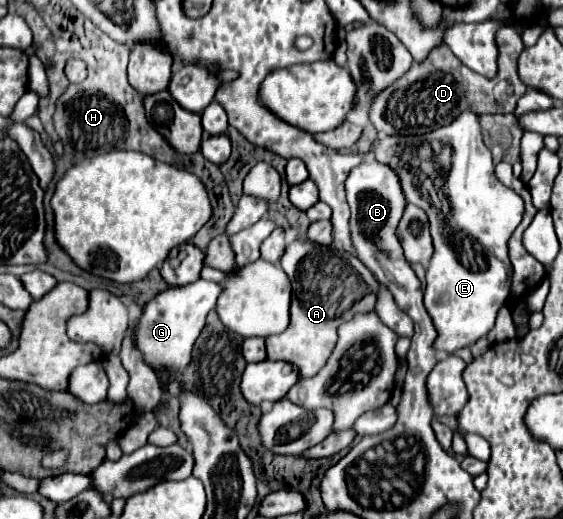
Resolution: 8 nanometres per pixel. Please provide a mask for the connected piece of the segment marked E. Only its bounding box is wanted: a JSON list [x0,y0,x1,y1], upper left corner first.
[374,108,524,354]

